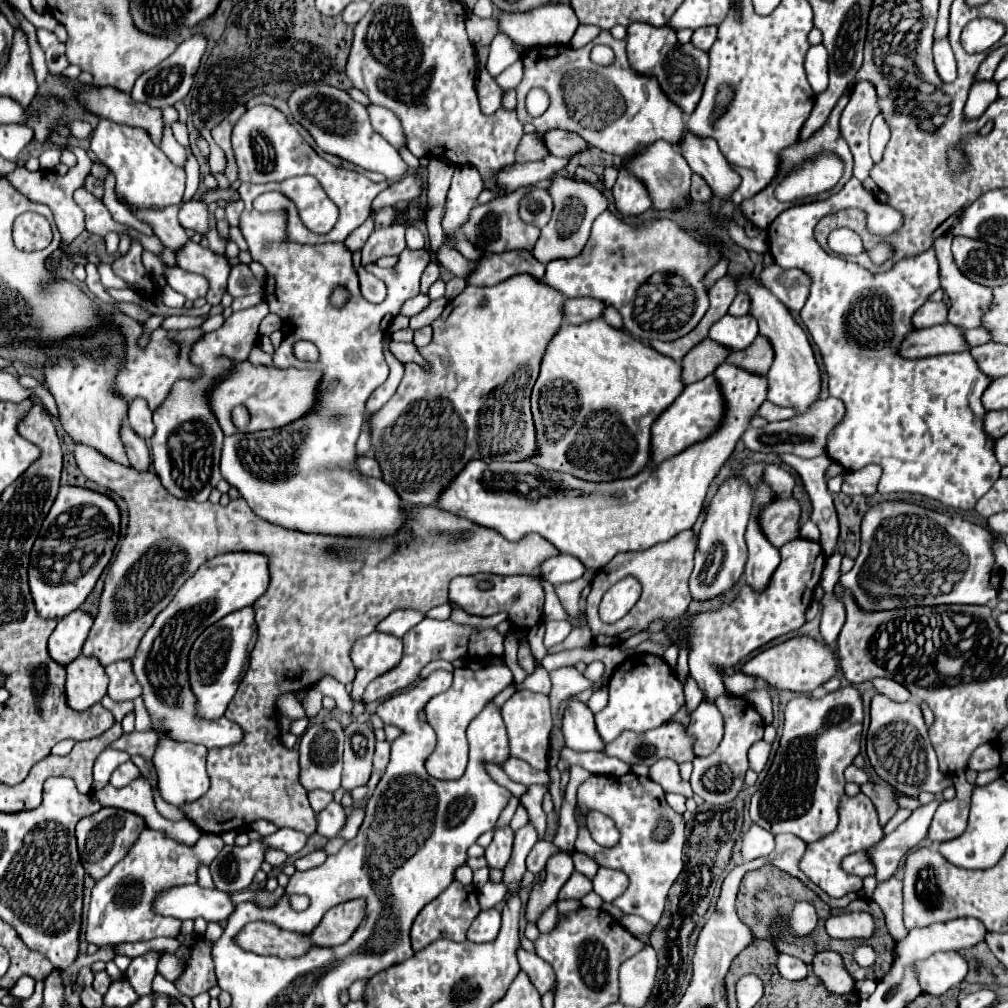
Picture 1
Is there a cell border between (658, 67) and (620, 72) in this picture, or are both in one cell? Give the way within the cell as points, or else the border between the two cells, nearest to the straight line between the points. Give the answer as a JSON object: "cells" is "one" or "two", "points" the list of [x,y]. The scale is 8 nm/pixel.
{"cells":"two","points":[[626,39],[626,54],[632,70],[641,75],[656,78],[662,92],[668,97],[670,102],[673,102],[682,109],[686,118]]}

